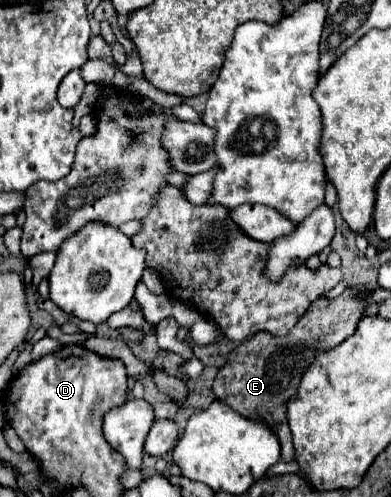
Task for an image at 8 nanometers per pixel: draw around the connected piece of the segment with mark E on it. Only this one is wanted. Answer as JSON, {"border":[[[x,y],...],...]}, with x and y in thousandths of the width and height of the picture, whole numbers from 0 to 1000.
{"border":[[[923,575],[887,579],[862,600],[816,600],[790,616],[790,628],[729,676],[662,668],[621,688],[586,712],[586,728],[555,748],[545,793],[555,805],[586,813],[596,825],[632,841],[673,841],[719,889],[719,926],[749,926],[749,881],[734,853],[734,809],[760,793],[775,748],[806,724],[811,708],[836,708],[867,696],[882,680],[908,672],[913,652],[954,612],[954,588]]]}

